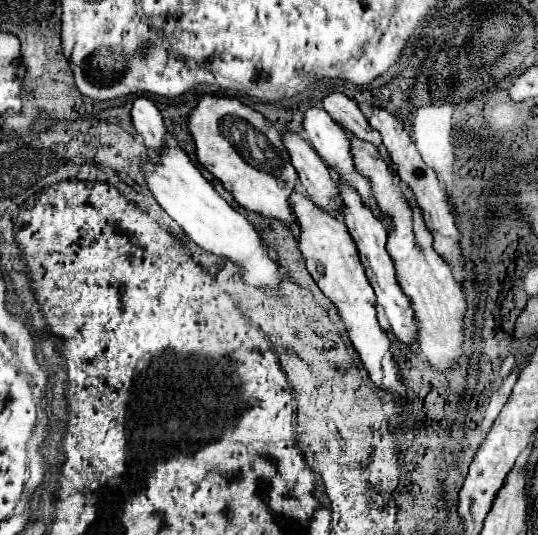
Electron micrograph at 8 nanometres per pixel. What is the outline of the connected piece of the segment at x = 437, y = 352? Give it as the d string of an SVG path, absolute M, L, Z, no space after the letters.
M351 136L355 166L363 176L369 176L373 184L373 194L381 210L393 216L393 232L389 232L387 252L391 254L397 280L403 292L411 298L413 310L419 320L419 352L431 362L431 366L439 372L447 372L461 356L461 344L465 340L465 296L461 292L461 284L455 280L451 268L445 260L433 250L433 236L423 222L423 212L415 202L413 192L399 180L395 172L385 164L373 144L357 140Z

